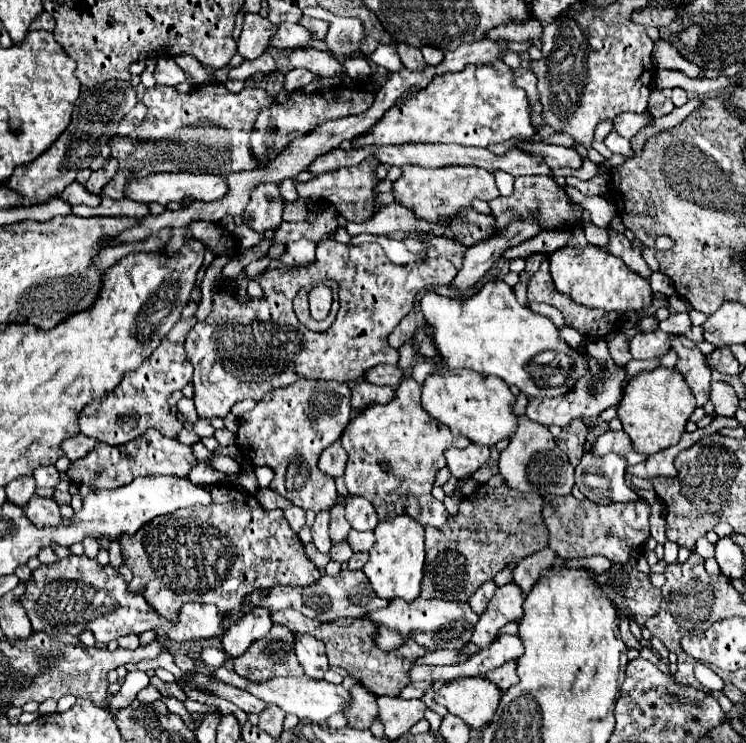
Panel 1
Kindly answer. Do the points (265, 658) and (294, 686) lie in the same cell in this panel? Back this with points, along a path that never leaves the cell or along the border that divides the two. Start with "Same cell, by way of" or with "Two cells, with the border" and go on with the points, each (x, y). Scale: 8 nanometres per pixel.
Two cells, with the border (235, 672), (254, 683), (267, 681), (279, 676), (299, 677), (305, 674)

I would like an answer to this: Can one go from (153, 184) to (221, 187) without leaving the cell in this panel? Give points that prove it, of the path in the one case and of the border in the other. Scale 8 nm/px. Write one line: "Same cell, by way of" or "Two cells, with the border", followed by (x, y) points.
Same cell, by way of (155, 184), (208, 189)

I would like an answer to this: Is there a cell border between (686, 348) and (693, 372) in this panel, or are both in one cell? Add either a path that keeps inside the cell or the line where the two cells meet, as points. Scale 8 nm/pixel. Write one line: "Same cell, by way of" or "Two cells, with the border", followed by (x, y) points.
Same cell, by way of (694, 360)

